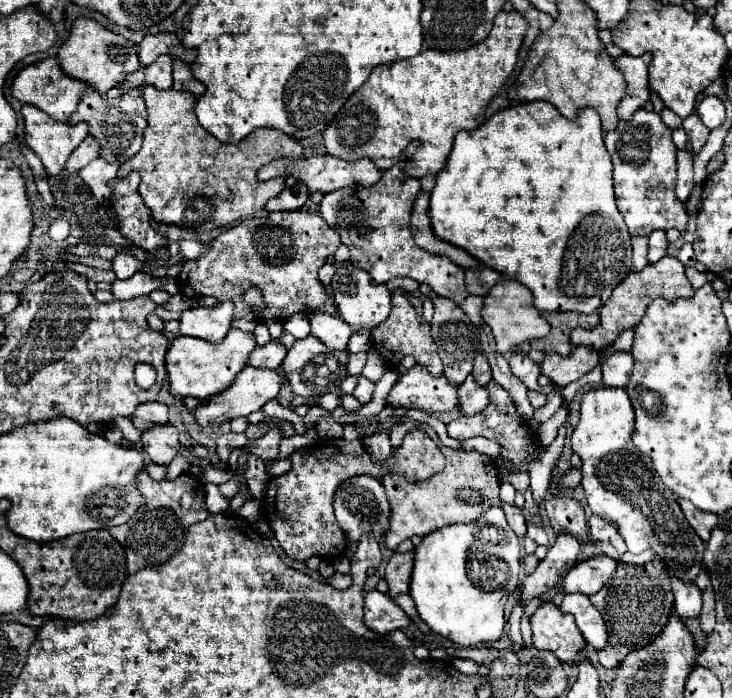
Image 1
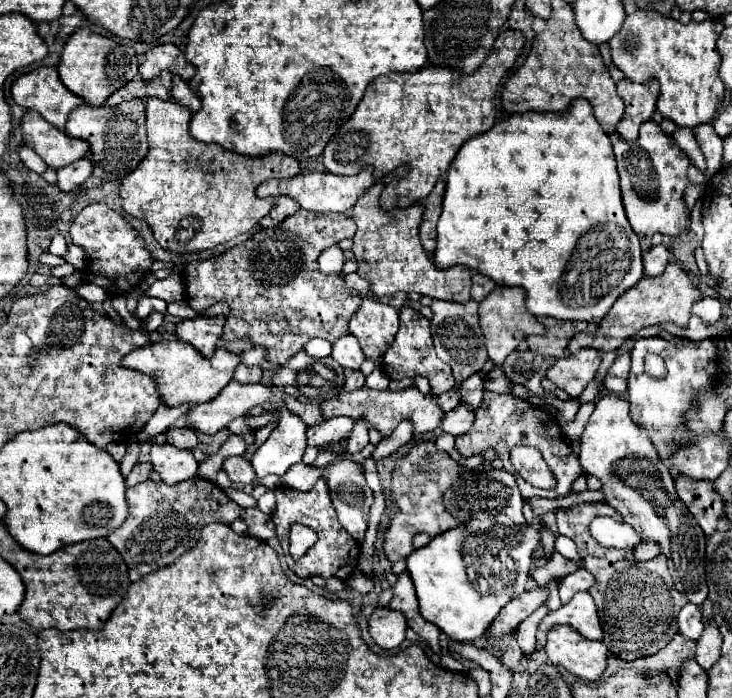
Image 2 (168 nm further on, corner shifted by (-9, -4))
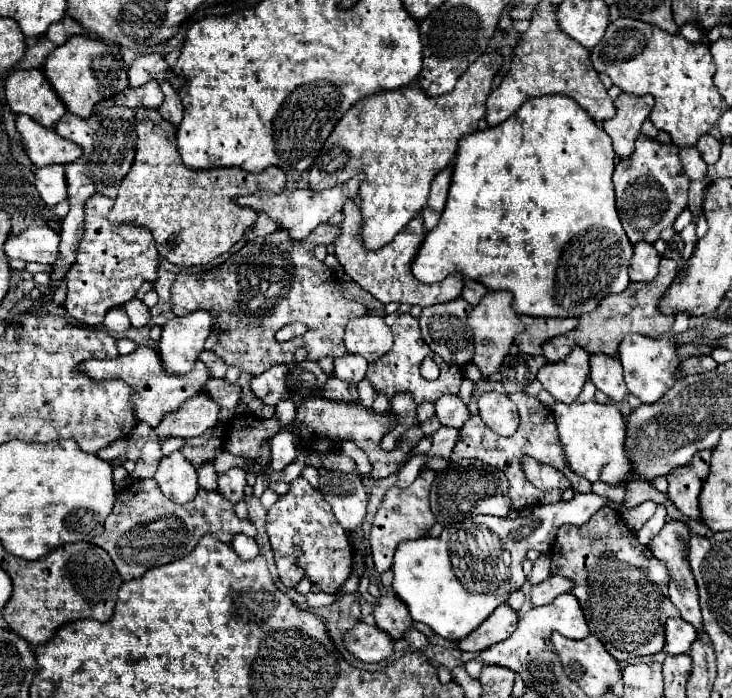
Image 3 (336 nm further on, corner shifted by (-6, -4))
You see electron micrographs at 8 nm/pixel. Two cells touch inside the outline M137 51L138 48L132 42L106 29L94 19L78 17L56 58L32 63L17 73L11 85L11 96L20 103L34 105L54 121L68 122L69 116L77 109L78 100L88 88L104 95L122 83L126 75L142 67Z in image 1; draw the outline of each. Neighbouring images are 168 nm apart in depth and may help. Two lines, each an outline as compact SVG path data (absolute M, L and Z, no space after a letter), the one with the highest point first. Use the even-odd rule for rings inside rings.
M78 17L73 22L68 39L62 43L56 59L63 73L81 81L88 88L104 95L125 80L126 75L138 71L142 65L137 55L138 48L118 33L106 29L94 19Z
M47 58L21 69L17 73L13 85L11 85L11 96L20 103L34 105L37 110L45 112L49 118L60 123L68 122L69 116L77 109L78 100L88 90L88 85L67 77L63 73L56 58Z

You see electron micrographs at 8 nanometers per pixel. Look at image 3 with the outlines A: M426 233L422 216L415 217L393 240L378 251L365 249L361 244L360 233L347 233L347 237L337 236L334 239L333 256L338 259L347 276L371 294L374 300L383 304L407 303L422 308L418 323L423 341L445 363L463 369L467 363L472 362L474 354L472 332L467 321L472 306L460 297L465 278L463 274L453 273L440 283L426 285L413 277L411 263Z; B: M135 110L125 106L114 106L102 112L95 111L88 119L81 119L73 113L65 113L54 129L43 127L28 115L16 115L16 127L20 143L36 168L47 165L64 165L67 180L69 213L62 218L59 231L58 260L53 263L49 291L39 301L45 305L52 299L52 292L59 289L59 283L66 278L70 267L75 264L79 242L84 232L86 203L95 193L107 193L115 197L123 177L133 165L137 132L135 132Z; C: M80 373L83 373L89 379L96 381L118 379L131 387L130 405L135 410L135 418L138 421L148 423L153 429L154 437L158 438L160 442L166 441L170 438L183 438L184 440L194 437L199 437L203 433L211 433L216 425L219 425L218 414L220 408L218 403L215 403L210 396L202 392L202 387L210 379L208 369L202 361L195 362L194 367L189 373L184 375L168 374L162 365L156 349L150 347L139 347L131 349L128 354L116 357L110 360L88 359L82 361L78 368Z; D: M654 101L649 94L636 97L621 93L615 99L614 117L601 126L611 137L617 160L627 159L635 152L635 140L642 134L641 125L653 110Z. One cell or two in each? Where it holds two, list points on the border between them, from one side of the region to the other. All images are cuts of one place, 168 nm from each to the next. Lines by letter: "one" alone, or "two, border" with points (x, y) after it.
A: two, border (459, 297), (440, 303), (422, 308)
B: two, border (53, 130), (73, 141), (81, 150), (77, 158), (64, 166)
C: two, border (202, 392), (191, 396), (177, 410), (167, 413), (154, 428)
D: one

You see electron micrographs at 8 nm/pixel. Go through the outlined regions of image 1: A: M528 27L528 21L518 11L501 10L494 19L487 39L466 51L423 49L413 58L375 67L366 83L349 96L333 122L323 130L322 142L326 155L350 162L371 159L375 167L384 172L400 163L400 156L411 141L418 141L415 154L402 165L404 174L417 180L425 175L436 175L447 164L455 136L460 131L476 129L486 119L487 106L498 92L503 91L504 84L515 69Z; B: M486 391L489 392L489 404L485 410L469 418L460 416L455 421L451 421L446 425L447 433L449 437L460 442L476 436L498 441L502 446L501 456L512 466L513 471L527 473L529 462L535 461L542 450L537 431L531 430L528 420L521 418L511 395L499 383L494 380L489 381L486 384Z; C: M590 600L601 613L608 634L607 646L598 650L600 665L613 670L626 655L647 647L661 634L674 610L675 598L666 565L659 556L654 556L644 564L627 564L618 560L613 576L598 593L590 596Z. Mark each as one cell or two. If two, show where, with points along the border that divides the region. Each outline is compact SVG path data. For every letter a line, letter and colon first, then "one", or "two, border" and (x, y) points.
A: one
B: one
C: one

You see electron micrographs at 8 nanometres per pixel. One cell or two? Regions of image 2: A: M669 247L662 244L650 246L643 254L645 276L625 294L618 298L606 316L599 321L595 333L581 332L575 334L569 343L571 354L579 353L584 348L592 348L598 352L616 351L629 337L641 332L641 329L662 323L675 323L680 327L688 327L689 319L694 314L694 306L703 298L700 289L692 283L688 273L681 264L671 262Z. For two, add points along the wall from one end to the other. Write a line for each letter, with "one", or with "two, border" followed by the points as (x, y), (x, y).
A: two, border (670, 261), (658, 276), (645, 276)

